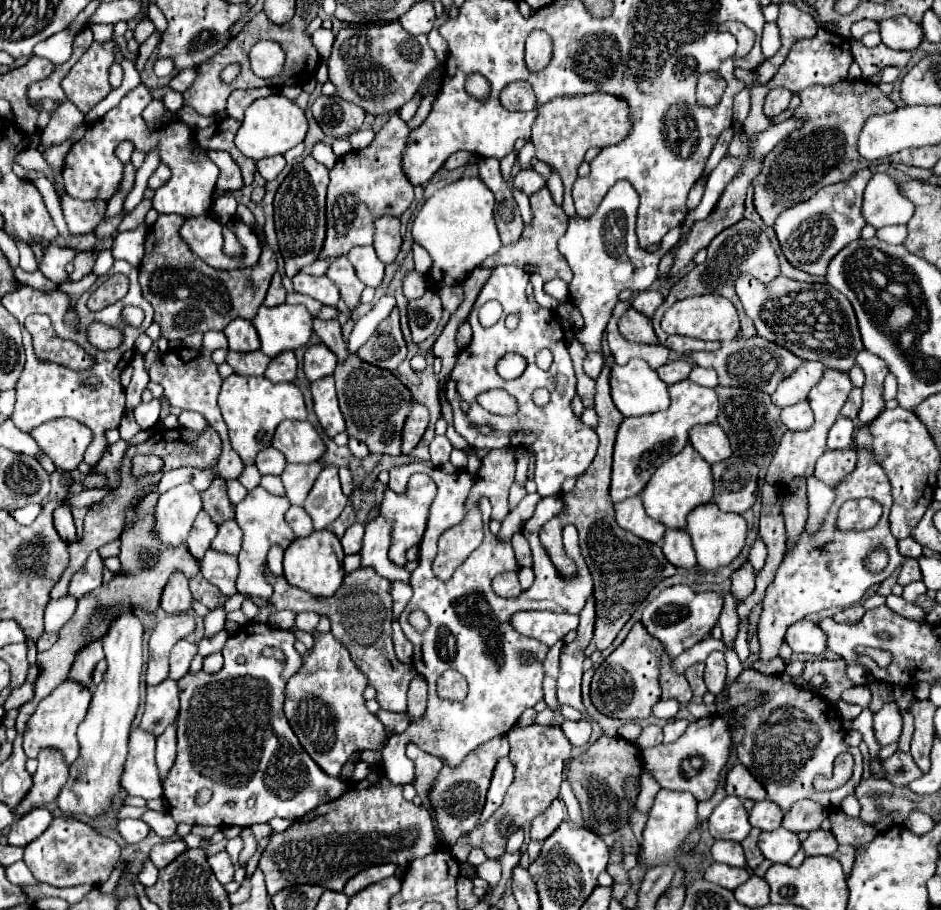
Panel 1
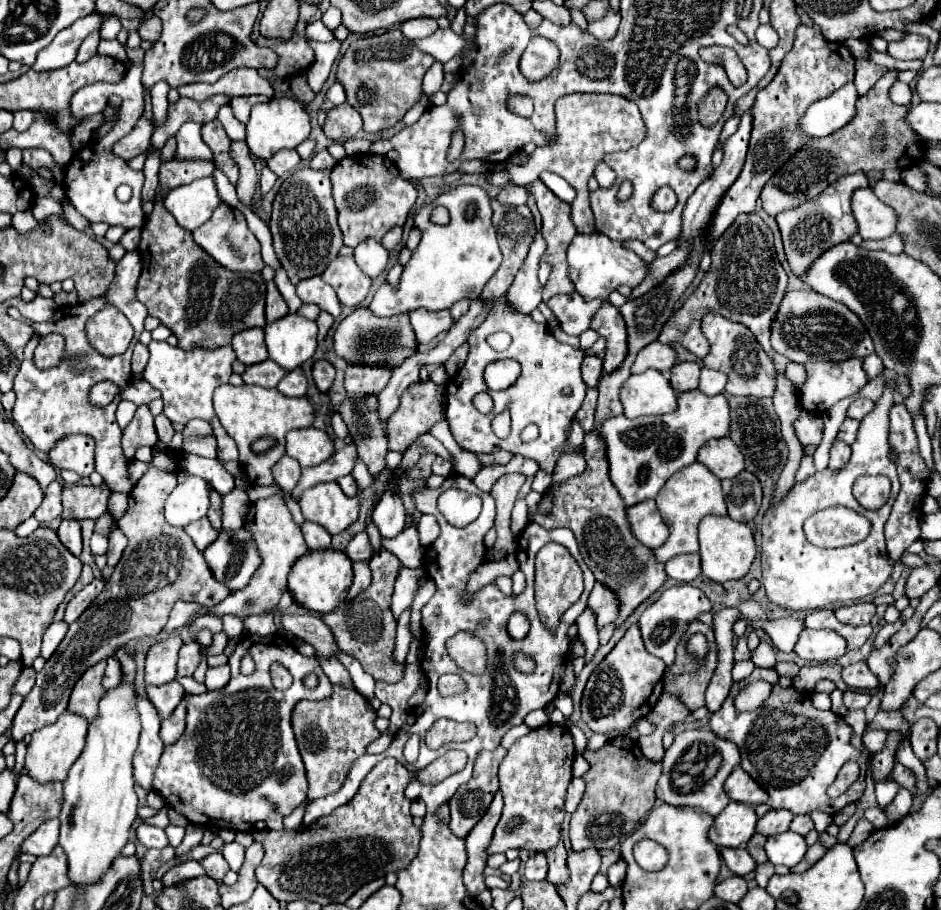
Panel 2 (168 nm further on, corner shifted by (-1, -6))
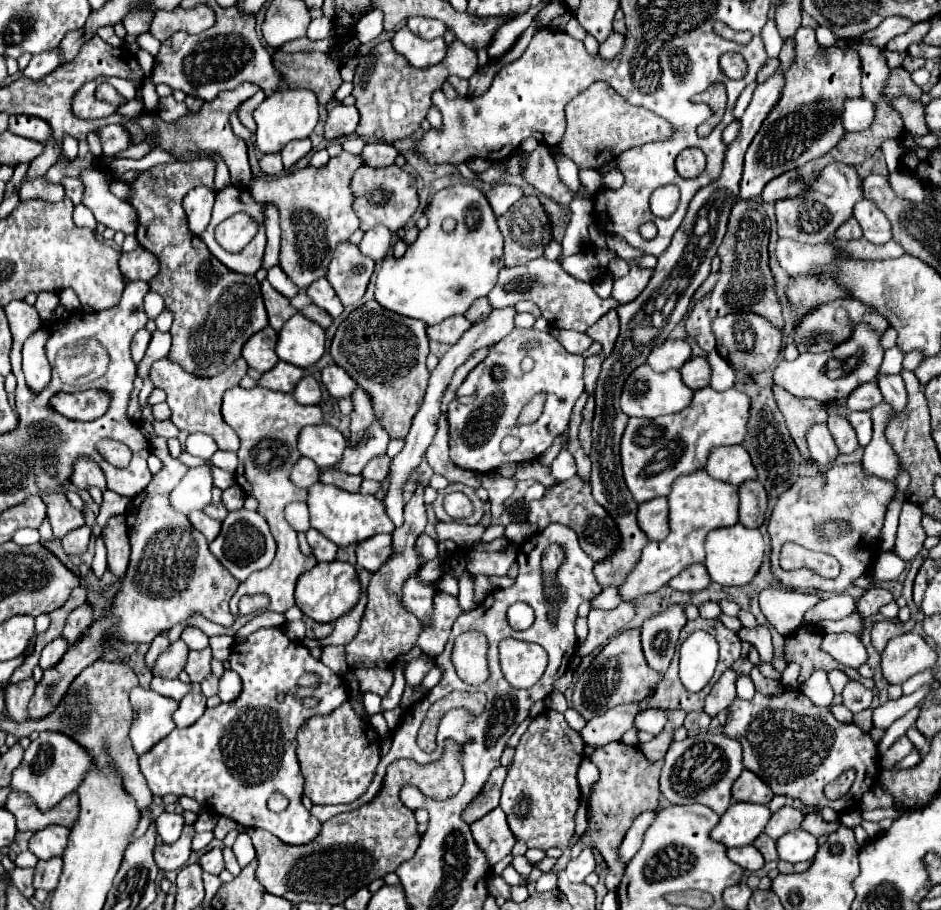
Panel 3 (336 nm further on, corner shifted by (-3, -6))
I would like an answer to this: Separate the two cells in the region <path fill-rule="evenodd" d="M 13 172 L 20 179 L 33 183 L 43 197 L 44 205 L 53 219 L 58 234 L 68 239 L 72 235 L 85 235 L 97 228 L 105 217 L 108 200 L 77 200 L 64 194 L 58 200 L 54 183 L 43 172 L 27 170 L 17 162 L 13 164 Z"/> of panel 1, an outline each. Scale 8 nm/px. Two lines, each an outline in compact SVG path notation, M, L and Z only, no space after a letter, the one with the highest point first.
M17 162L13 164L13 172L17 177L30 181L40 190L39 192L42 195L41 197L43 197L44 205L46 205L46 209L49 211L51 219L53 219L53 224L58 230L58 234L65 237L65 239L71 237L71 232L69 232L68 225L64 220L63 209L60 208L61 202L58 200L54 189L54 183L43 172L24 169Z
M64 194L61 209L72 235L85 235L97 228L105 217L108 200L77 200Z

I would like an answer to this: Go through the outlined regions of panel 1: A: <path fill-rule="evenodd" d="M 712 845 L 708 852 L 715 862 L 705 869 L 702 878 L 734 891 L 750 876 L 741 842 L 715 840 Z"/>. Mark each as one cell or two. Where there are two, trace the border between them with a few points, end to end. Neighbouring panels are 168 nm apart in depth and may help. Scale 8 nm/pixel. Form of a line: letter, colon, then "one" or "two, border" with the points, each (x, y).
A: two, border (715, 862), (725, 862), (733, 866), (745, 867)

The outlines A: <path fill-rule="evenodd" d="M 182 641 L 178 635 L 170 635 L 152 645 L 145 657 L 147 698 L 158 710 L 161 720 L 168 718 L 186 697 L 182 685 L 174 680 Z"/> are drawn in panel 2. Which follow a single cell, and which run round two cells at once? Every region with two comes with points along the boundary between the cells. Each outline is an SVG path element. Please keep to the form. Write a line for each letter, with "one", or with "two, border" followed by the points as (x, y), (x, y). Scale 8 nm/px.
A: two, border (173, 680), (162, 684), (146, 685)

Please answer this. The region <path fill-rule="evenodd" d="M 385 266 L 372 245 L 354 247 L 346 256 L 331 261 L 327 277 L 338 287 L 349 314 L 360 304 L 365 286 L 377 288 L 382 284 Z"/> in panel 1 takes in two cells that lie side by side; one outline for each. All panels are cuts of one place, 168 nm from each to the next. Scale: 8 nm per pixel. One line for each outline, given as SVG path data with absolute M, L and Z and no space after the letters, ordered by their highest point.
M372 245L354 247L346 256L355 268L358 279L365 286L377 288L382 284L386 265L377 257Z
M342 256L332 260L326 273L331 282L338 287L340 300L346 303L348 313L355 311L360 304L365 285L355 274L355 268L349 258Z

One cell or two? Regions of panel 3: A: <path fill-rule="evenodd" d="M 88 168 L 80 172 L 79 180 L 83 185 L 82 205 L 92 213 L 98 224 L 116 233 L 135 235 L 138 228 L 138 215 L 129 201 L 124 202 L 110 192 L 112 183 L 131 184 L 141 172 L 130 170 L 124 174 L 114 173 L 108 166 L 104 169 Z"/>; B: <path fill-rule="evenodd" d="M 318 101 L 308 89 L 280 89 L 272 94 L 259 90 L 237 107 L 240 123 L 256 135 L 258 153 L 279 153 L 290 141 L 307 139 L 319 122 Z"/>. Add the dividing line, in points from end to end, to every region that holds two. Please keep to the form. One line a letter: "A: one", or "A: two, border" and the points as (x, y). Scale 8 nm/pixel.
A: one
B: two, border (267, 94), (255, 107), (252, 114), (256, 125), (255, 133)

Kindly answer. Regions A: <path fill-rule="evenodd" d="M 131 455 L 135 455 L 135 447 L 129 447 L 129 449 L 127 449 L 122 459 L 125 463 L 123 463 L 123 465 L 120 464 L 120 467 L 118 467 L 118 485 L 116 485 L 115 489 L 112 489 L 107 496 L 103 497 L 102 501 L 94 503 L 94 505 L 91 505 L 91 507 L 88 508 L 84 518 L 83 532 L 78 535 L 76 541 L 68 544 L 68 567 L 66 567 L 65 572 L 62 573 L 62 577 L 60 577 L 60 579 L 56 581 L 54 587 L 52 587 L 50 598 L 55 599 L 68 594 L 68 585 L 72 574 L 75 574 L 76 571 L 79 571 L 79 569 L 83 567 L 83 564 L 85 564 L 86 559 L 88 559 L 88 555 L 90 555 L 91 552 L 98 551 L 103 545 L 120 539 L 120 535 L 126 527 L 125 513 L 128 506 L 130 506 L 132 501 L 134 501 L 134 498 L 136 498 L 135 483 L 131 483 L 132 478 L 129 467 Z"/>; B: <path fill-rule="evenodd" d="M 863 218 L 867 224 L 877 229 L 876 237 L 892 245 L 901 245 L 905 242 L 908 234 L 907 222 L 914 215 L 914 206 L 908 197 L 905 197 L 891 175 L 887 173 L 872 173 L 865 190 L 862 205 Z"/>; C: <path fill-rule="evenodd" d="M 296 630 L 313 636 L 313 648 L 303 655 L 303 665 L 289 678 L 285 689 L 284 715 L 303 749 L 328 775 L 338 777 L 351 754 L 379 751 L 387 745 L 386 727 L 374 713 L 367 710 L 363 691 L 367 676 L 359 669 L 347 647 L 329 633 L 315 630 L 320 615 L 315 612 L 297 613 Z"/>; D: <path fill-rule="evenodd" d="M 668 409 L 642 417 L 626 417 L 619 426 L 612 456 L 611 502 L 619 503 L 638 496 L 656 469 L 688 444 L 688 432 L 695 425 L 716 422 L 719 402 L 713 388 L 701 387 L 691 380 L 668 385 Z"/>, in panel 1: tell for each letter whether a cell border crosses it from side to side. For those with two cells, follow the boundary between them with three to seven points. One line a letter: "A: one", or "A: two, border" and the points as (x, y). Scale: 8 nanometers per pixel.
A: one
B: two, border (905, 224), (889, 224), (877, 229)
C: one
D: one

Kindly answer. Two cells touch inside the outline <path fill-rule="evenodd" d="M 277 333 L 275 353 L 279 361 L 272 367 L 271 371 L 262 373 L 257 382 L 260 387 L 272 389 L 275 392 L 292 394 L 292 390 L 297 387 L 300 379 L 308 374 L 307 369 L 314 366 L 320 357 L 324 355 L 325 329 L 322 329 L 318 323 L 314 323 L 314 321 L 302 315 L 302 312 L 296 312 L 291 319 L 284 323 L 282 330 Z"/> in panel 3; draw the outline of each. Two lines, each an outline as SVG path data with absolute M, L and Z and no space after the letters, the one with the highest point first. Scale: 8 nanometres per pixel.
M296 312L277 333L275 353L285 363L307 370L324 355L325 329L302 312Z
M279 360L271 371L262 373L257 382L260 387L292 394L292 390L297 387L297 383L306 374L308 374L307 370Z

